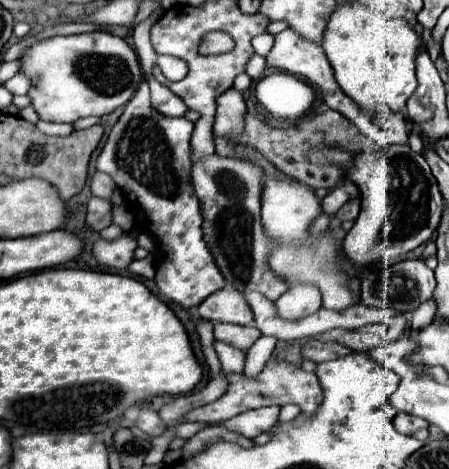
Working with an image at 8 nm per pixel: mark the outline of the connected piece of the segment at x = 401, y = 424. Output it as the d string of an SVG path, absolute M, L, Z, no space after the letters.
M397 414L393 424L395 424L395 430L401 434L413 434L419 428L429 428L429 422L423 422L423 418L415 418L411 414Z

